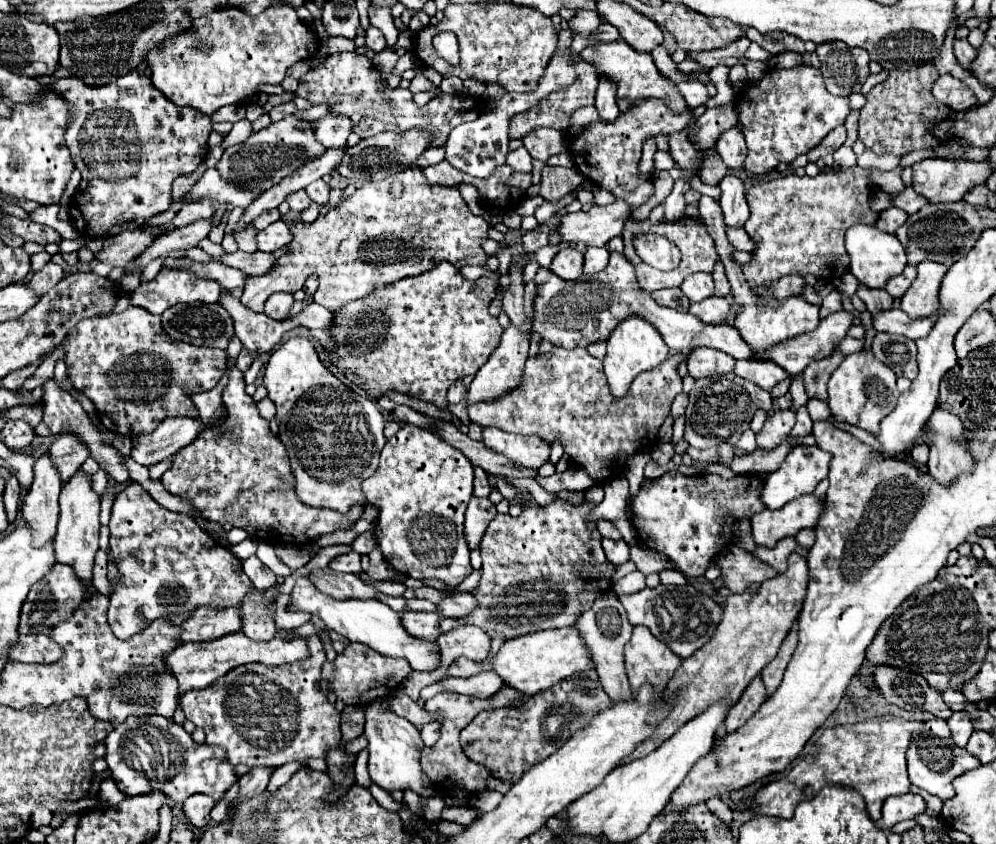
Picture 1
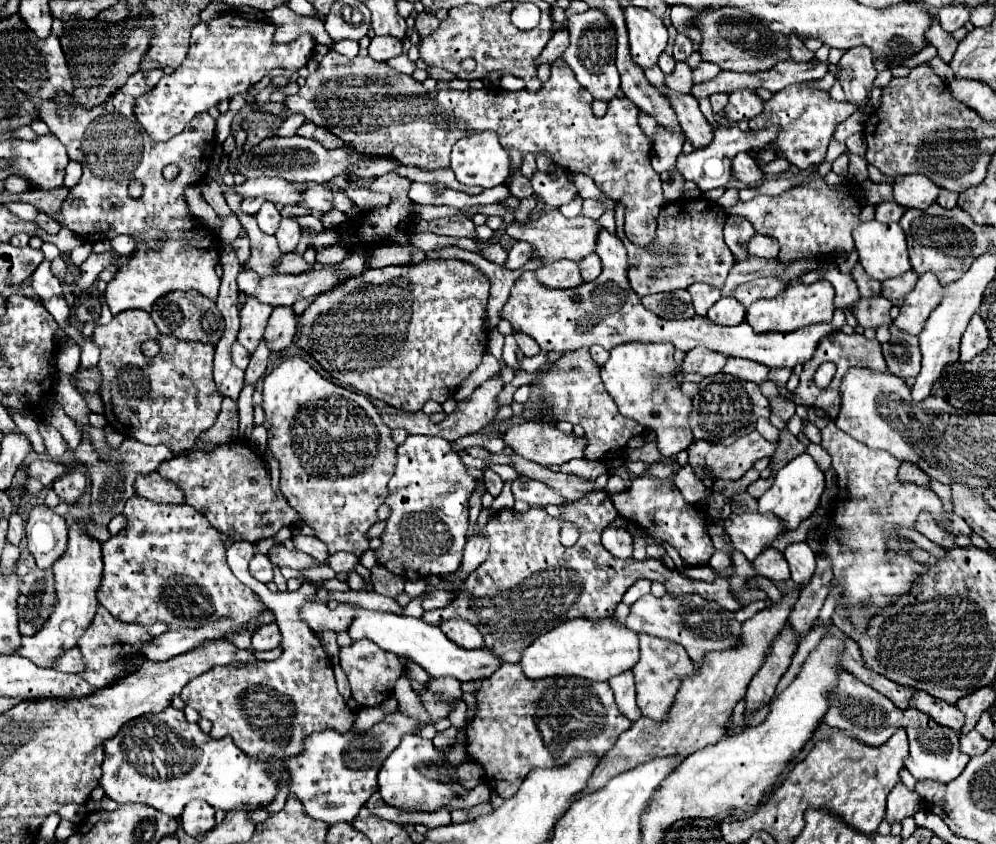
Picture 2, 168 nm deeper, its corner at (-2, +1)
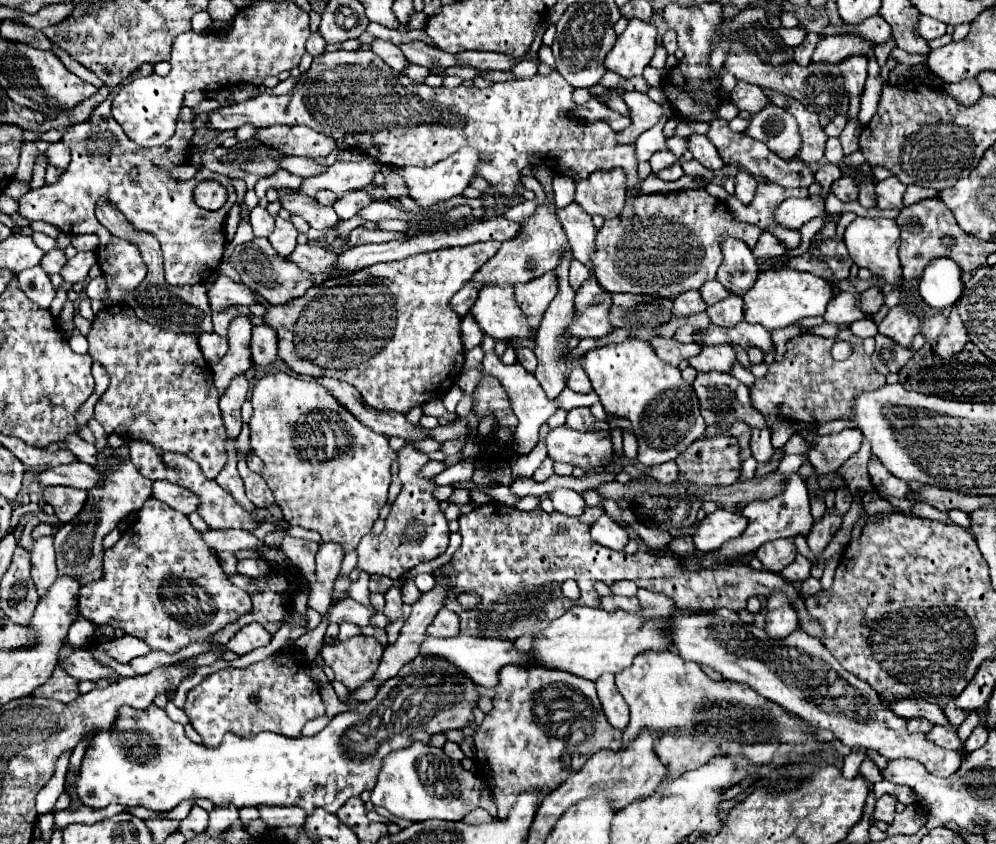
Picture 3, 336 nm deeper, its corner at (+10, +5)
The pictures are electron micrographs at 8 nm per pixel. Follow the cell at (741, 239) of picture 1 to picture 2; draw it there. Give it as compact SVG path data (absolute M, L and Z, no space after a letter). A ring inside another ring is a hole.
M756 234L748 240L748 254L750 256L760 256L760 258L776 258L776 252L778 252L778 244L776 240L768 238L768 236L762 236L762 234Z

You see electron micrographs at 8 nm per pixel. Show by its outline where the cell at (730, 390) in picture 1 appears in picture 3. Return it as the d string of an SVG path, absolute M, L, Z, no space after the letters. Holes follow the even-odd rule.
M698 372L696 380L694 380L694 390L698 394L698 400L702 404L702 416L706 420L708 426L716 426L716 424L724 424L728 426L728 422L732 420L744 420L746 424L750 424L752 428L764 428L766 426L766 418L756 412L750 404L750 396L748 396L748 386L744 386L740 380L736 380L730 374L724 372Z

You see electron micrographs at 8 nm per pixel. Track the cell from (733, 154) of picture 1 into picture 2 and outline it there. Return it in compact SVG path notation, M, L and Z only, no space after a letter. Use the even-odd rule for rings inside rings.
M738 152L732 160L732 174L746 186L756 186L756 182L764 176L762 170L756 166L754 158L748 152Z

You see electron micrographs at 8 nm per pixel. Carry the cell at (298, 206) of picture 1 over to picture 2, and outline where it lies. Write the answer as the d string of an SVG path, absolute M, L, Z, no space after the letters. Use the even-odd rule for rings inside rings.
M312 184L304 190L302 194L302 202L304 206L308 206L310 210L320 210L320 212L328 212L332 208L332 200L330 200L330 192L322 186L322 184Z

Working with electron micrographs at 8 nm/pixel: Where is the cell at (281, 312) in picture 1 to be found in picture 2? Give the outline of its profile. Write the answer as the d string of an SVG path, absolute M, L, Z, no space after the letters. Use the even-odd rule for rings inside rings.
M278 306L272 310L272 316L268 318L268 326L264 332L264 338L268 344L272 344L272 350L284 350L290 346L292 336L296 332L296 314L290 306Z

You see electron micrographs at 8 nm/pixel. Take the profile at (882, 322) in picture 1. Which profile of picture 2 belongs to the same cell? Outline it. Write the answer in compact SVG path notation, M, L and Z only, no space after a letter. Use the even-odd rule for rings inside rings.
M882 296L878 298L860 298L854 304L854 316L864 328L880 328L890 326L890 302Z

